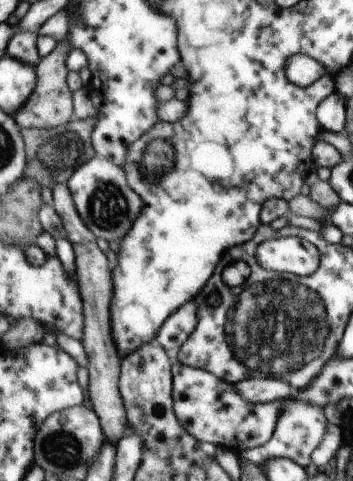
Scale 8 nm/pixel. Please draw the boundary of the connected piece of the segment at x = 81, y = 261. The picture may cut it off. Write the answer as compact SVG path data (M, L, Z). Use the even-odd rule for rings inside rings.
M57 183L52 188L52 207L66 232L66 239L71 243L75 255L76 286L82 304L82 316L85 318L85 330L80 340L86 356L88 372L87 394L92 404L92 411L97 415L103 438L109 439L115 446L121 438L123 429L127 426L125 409L118 391L118 376L120 373L119 352L113 344L110 335L110 298L111 298L111 273L107 267L104 253L97 247L96 238L81 222L74 207L70 192L65 183Z

